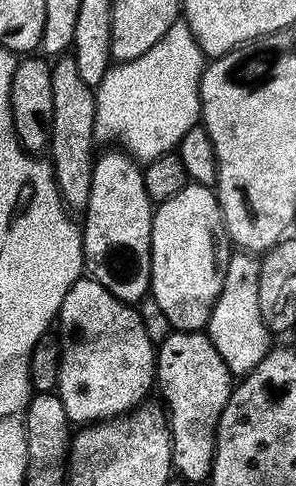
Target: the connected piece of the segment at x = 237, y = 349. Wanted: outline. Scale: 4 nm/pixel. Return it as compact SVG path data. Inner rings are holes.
M233 253L223 267L221 292L211 309L207 324L209 340L234 376L244 377L271 350L271 333L259 313L259 272L261 264L252 254Z

